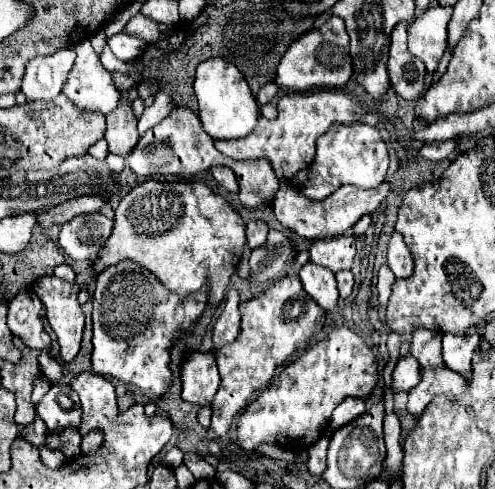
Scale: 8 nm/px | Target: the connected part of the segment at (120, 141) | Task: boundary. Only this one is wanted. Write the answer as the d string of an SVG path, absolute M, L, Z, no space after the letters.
M122 92L118 110L106 116L106 124L108 124L106 142L110 152L122 158L128 158L134 146L138 144L138 132L136 132L136 118L132 114L130 102L124 98L124 92Z

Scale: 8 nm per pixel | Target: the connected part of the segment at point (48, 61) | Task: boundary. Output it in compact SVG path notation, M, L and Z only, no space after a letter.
M64 48L52 56L38 56L26 64L22 92L27 100L52 100L60 94L76 52Z

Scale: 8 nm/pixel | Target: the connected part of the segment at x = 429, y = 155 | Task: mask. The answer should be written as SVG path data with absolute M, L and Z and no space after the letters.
M453 138L444 142L425 143L423 147L418 150L416 157L431 161L439 161L448 158L452 152L457 150L458 142L456 138Z

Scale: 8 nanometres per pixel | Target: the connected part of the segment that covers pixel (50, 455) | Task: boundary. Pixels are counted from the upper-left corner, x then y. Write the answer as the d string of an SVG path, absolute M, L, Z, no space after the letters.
M46 445L39 447L40 458L49 468L56 469L66 462L65 455L59 450L52 450Z

